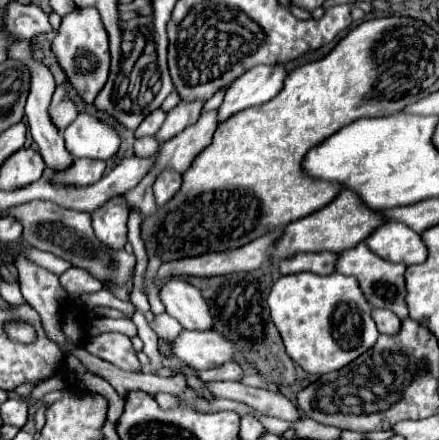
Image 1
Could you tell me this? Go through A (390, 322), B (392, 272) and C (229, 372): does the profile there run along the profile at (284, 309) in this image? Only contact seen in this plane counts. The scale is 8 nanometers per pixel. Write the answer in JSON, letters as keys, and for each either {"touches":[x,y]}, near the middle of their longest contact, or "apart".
{"A":{"touches":[374,322]},"B":{"touches":[359,286]},"C":"apart"}

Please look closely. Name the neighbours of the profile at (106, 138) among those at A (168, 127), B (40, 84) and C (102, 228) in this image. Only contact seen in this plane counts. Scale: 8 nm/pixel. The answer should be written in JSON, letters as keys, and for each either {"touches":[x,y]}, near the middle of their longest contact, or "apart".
{"A":"apart","B":{"touches":[66,147]},"C":"apart"}

